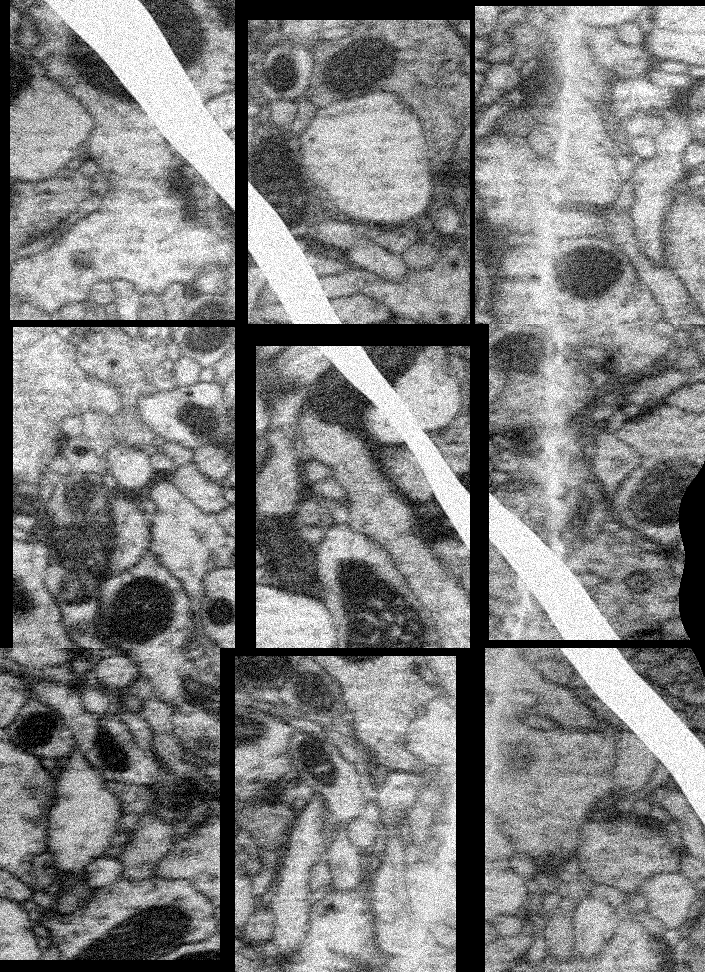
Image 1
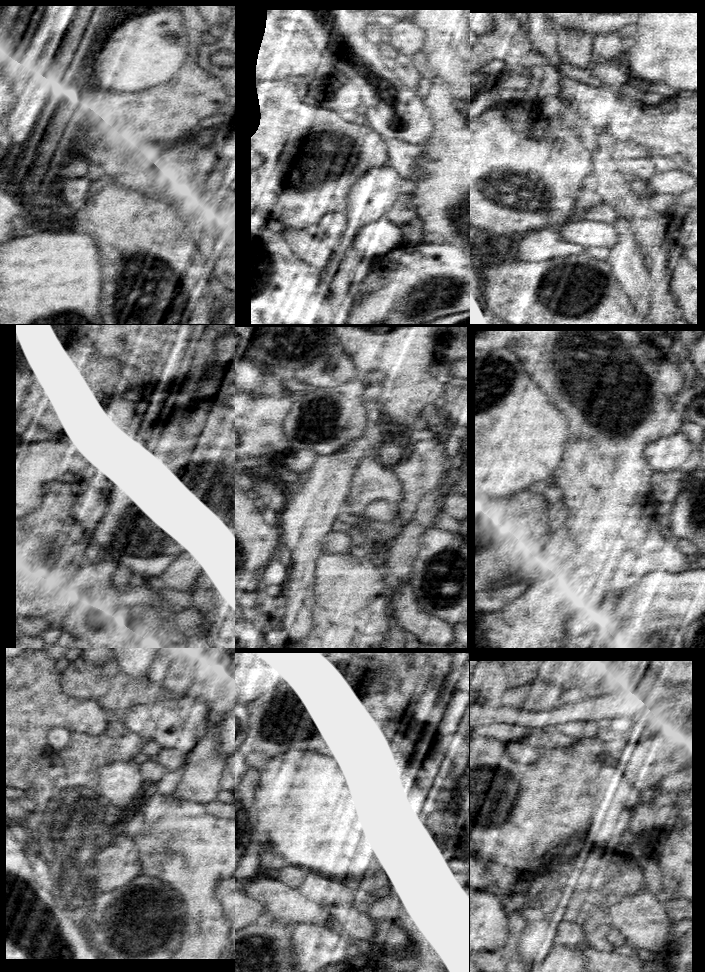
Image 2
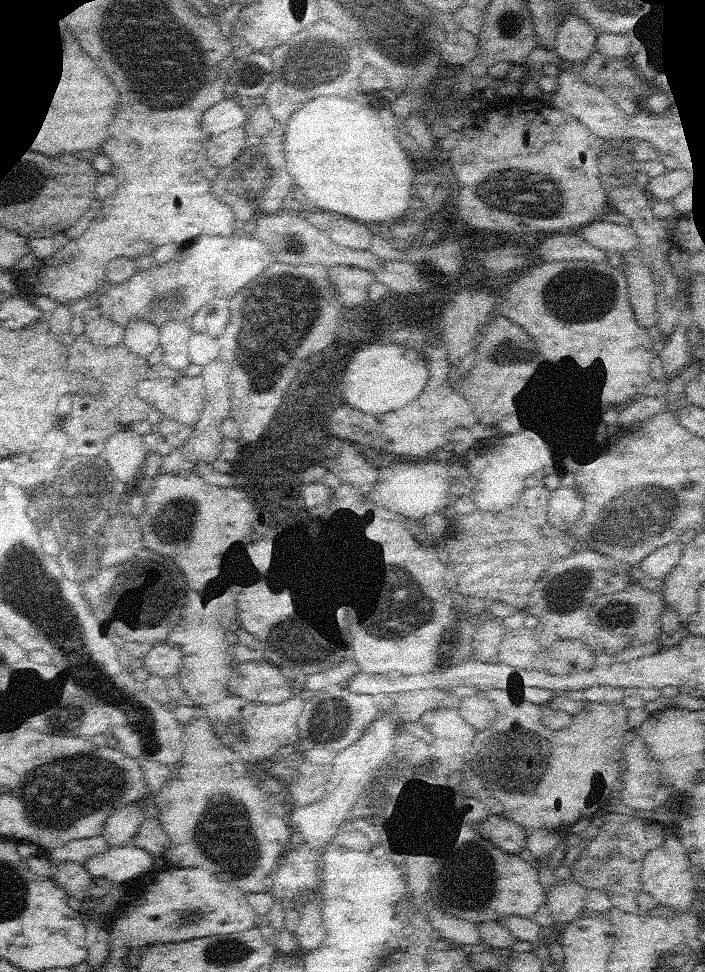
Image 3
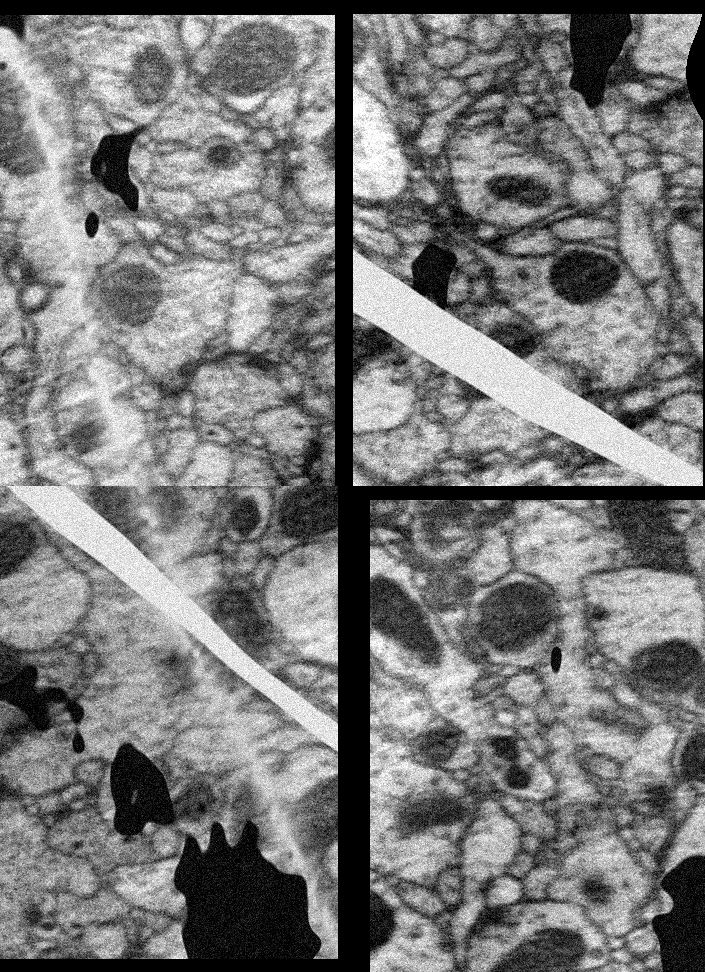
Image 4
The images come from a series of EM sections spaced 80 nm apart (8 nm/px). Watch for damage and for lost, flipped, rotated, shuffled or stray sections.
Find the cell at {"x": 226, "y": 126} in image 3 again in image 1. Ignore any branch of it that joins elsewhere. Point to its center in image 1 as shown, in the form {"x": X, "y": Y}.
{"x": 227, "y": 113}

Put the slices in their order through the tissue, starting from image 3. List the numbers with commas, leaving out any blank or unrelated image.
3, 2, 4, 1

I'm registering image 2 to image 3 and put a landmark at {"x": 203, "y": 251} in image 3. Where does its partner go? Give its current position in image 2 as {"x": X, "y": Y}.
{"x": 652, "y": 587}

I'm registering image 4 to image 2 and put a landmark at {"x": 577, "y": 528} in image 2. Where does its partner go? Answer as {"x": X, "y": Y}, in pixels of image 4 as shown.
{"x": 107, "y": 684}

